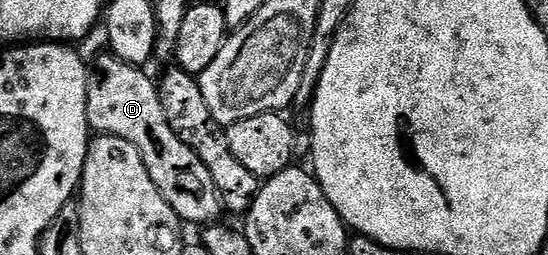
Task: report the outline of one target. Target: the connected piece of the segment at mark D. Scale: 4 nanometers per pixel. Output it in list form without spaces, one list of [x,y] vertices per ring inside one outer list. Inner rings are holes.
[[[111,54],[95,57],[94,71],[88,77],[88,122],[91,131],[106,136],[126,138],[142,154],[154,186],[170,202],[181,221],[208,226],[219,221],[222,197],[206,170],[206,162],[170,130],[166,110],[162,110],[160,89],[155,79],[144,73],[143,67],[127,64]]]

